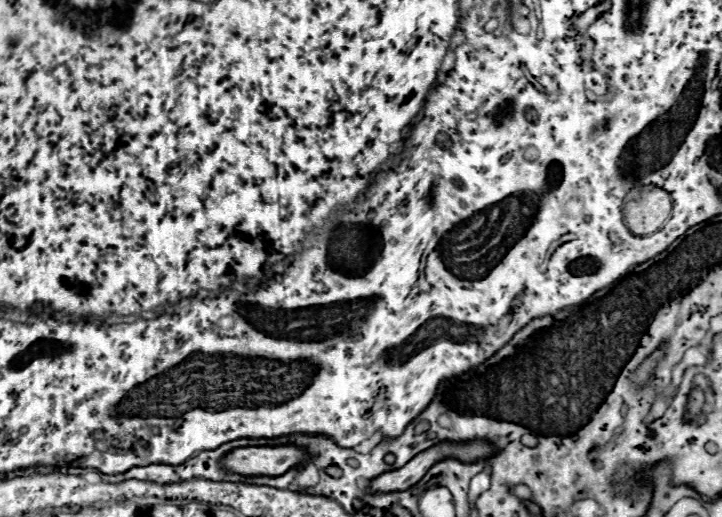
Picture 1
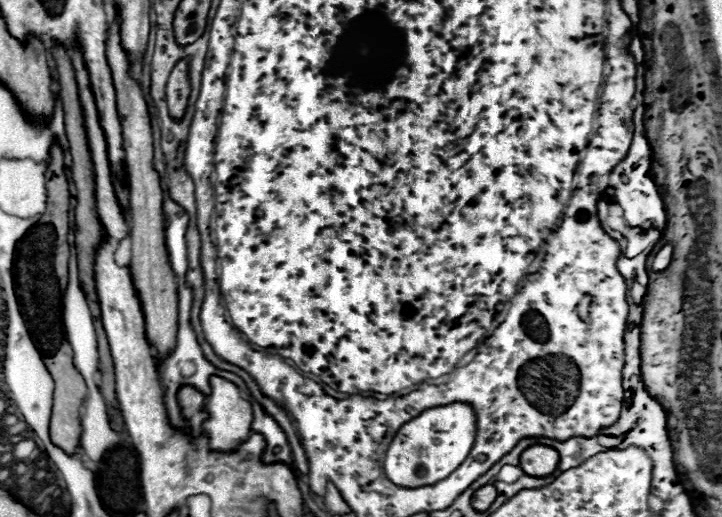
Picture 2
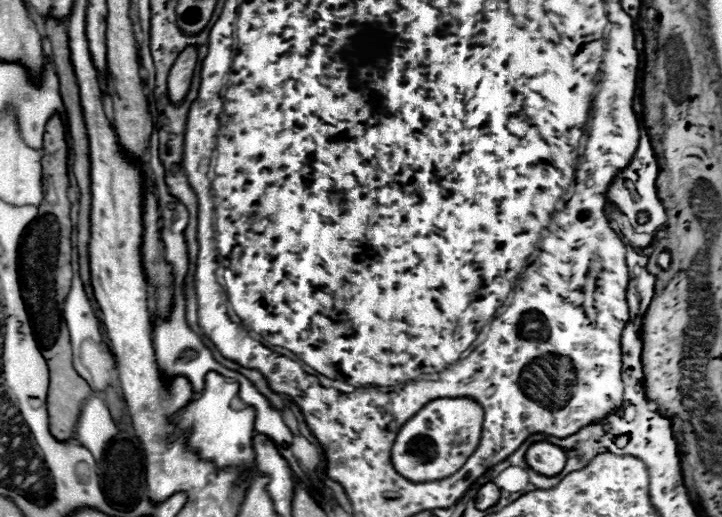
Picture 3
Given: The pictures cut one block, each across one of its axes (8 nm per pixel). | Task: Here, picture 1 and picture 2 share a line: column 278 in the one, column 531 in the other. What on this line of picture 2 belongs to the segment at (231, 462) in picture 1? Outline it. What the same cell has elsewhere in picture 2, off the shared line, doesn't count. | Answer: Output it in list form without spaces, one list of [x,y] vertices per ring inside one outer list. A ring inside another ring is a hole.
[[[542,444],[526,448],[520,456],[520,468],[530,476],[548,476],[558,468],[558,462],[560,454],[554,448]]]

